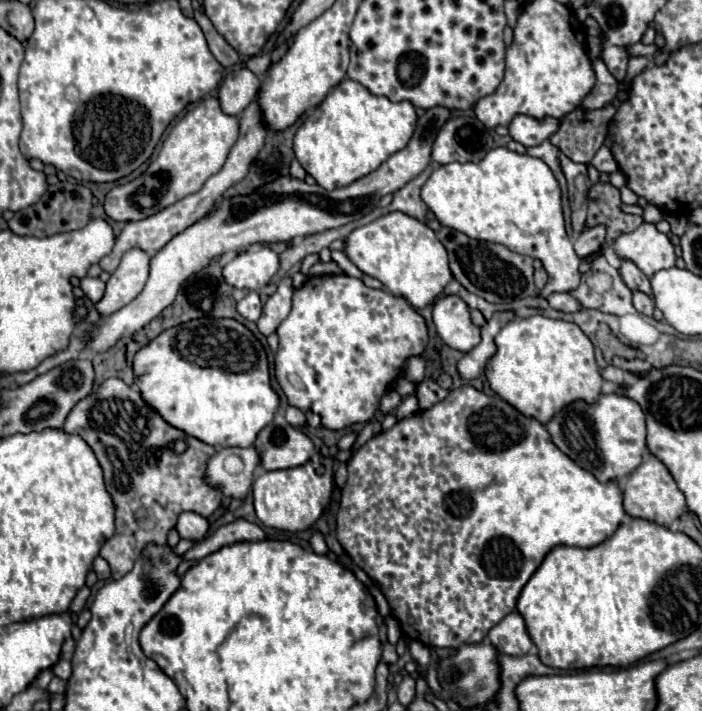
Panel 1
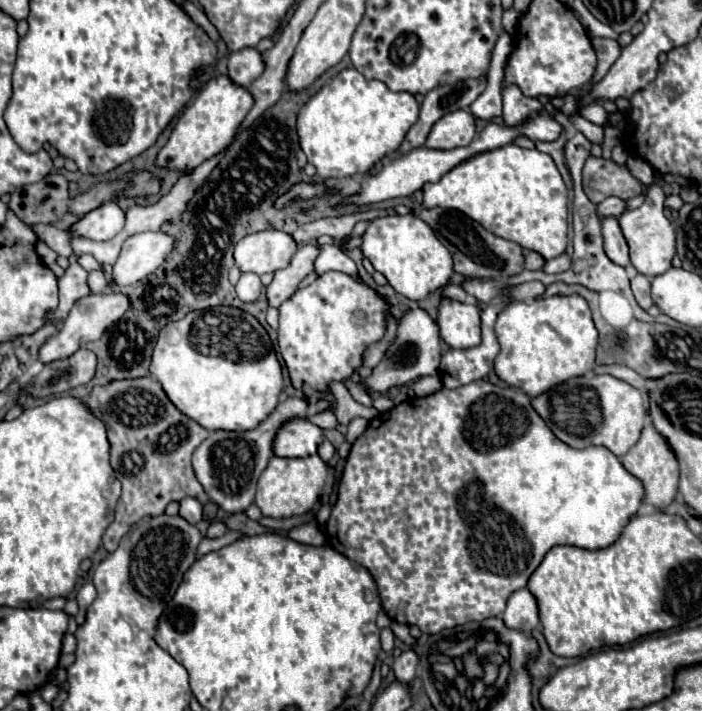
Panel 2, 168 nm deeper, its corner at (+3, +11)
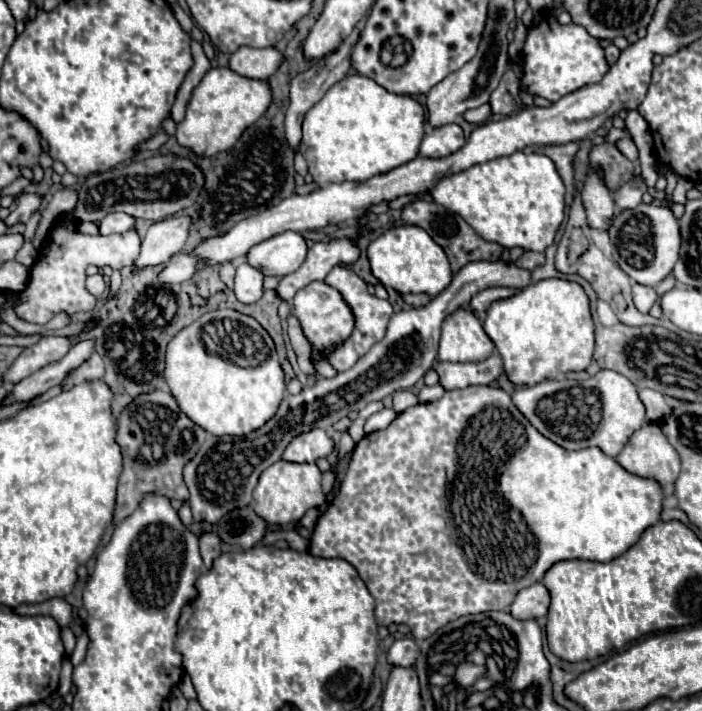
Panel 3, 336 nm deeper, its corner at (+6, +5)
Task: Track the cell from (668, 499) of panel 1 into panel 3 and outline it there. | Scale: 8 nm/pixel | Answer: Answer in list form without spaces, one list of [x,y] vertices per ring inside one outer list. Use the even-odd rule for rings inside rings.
[[[656,423],[642,425],[628,439],[616,461],[634,475],[656,479],[662,487],[674,483],[680,473],[680,457]]]

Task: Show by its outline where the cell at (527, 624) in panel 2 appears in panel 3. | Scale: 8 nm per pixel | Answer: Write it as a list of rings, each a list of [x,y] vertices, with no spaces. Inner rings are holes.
[[[534,583],[526,589],[522,589],[514,603],[510,605],[510,613],[516,619],[538,619],[540,623],[546,619],[550,607],[550,593],[544,587],[544,583]]]

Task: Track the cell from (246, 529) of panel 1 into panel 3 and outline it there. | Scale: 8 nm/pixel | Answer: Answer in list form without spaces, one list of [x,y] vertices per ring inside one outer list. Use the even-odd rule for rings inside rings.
[[[204,533],[200,537],[200,553],[204,559],[204,567],[212,569],[212,561],[220,555],[220,539],[214,533]]]

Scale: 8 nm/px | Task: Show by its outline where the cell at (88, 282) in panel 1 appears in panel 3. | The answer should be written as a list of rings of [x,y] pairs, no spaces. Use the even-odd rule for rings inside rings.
[[[100,273],[88,277],[88,279],[86,279],[86,289],[88,289],[94,297],[102,297],[102,295],[104,295],[104,289],[106,289],[106,285],[104,285],[104,277],[102,277]]]

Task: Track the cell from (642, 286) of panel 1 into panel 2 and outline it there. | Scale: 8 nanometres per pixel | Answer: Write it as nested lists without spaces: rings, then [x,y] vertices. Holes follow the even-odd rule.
[[[605,217],[601,219],[601,227],[603,227],[603,239],[605,239],[605,253],[607,257],[621,267],[629,267],[631,259],[629,259],[629,247],[627,241],[621,233],[621,227],[617,223],[615,217]]]

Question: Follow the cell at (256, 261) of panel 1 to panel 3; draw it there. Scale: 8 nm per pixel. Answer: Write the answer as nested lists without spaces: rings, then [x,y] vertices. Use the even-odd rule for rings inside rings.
[[[284,231],[254,245],[248,253],[248,263],[258,267],[264,275],[284,277],[294,273],[306,259],[306,239],[296,231]]]

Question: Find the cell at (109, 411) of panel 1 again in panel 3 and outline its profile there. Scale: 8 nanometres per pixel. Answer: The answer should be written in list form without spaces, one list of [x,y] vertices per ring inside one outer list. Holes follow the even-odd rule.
[[[154,391],[150,395],[140,395],[134,403],[130,403],[130,407],[126,407],[126,411],[122,411],[120,421],[118,421],[118,445],[122,447],[122,457],[124,457],[124,469],[120,475],[120,483],[118,483],[118,497],[116,497],[116,511],[114,511],[114,523],[120,523],[122,519],[126,519],[126,515],[130,515],[130,511],[134,511],[134,507],[138,507],[138,503],[142,501],[142,495],[146,493],[162,493],[170,499],[180,499],[186,501],[188,499],[188,489],[184,485],[182,479],[182,469],[184,465],[198,453],[200,445],[206,441],[206,431],[202,427],[198,427],[194,421],[190,421],[178,407],[176,399],[170,393],[164,391]]]

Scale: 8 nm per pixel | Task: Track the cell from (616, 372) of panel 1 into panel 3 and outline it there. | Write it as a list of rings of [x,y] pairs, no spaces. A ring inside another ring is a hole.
[[[642,389],[640,391],[640,399],[646,405],[646,417],[648,417],[648,421],[660,423],[660,421],[664,421],[666,417],[672,415],[672,407],[666,403],[662,393],[658,393],[654,389]]]

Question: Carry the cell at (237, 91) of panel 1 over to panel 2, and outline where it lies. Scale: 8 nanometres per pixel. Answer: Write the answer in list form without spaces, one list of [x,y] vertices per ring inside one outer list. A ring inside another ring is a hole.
[[[241,49],[229,57],[229,77],[239,87],[249,87],[253,79],[261,75],[261,53],[255,49]]]

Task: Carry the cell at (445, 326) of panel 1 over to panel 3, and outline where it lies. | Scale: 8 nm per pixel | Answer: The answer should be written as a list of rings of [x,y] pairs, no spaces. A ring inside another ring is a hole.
[[[460,307],[454,315],[450,315],[444,321],[440,349],[438,349],[440,361],[478,363],[490,357],[492,353],[494,353],[494,343],[486,335],[482,323],[472,311]]]

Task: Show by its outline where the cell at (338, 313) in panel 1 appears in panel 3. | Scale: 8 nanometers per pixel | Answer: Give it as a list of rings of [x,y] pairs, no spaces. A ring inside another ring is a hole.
[[[314,281],[314,283],[302,287],[294,295],[292,303],[294,303],[296,317],[302,325],[302,331],[308,337],[308,341],[312,343],[312,357],[314,359],[326,359],[326,355],[332,351],[332,347],[336,343],[350,337],[350,331],[354,329],[354,315],[350,311],[350,307],[346,307],[342,295],[338,295],[338,291],[334,291],[324,281]]]

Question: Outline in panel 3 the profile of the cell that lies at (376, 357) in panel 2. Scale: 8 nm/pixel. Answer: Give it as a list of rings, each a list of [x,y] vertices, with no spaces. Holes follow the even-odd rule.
[[[336,265],[336,267],[326,275],[324,283],[330,285],[330,287],[334,287],[336,291],[340,291],[342,299],[346,301],[346,305],[350,307],[350,311],[352,311],[352,315],[354,315],[354,331],[352,331],[352,335],[350,335],[346,341],[334,345],[334,349],[328,353],[330,365],[332,365],[336,371],[346,371],[346,369],[350,369],[362,355],[366,355],[366,351],[370,351],[370,347],[372,347],[374,343],[378,343],[378,339],[382,339],[382,335],[386,333],[386,323],[388,323],[388,319],[390,319],[390,315],[392,315],[394,311],[392,311],[392,305],[390,305],[388,301],[378,299],[376,295],[370,295],[368,289],[366,289],[366,283],[364,283],[350,267]]]

